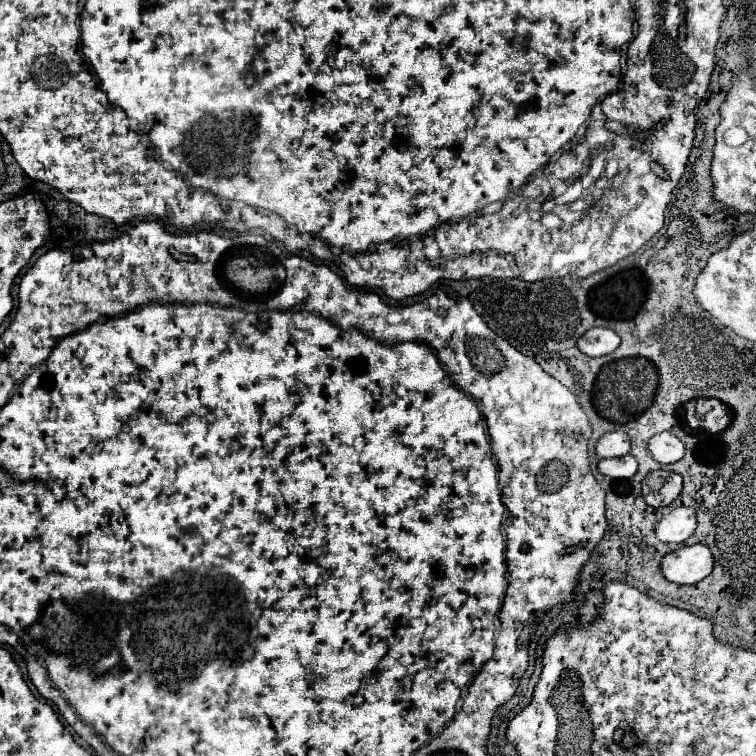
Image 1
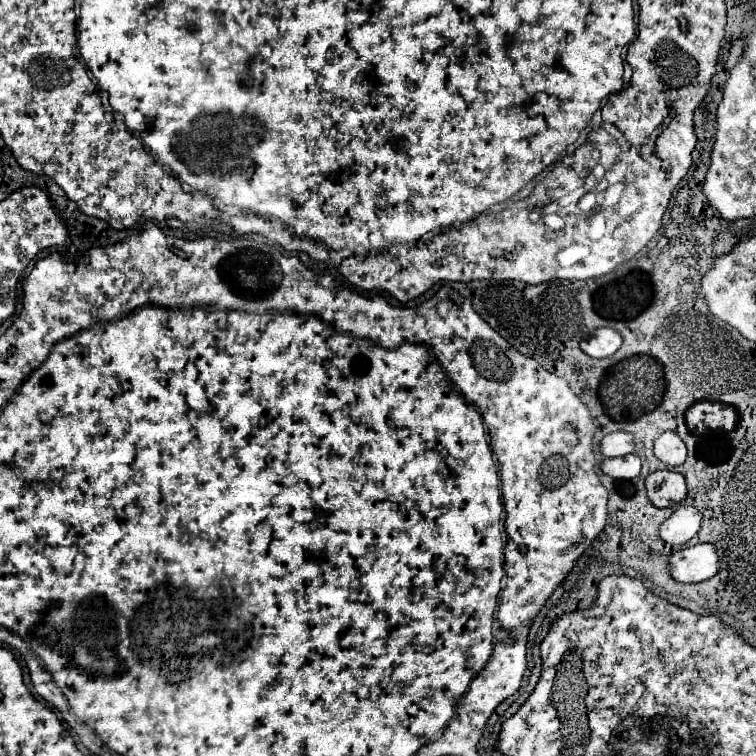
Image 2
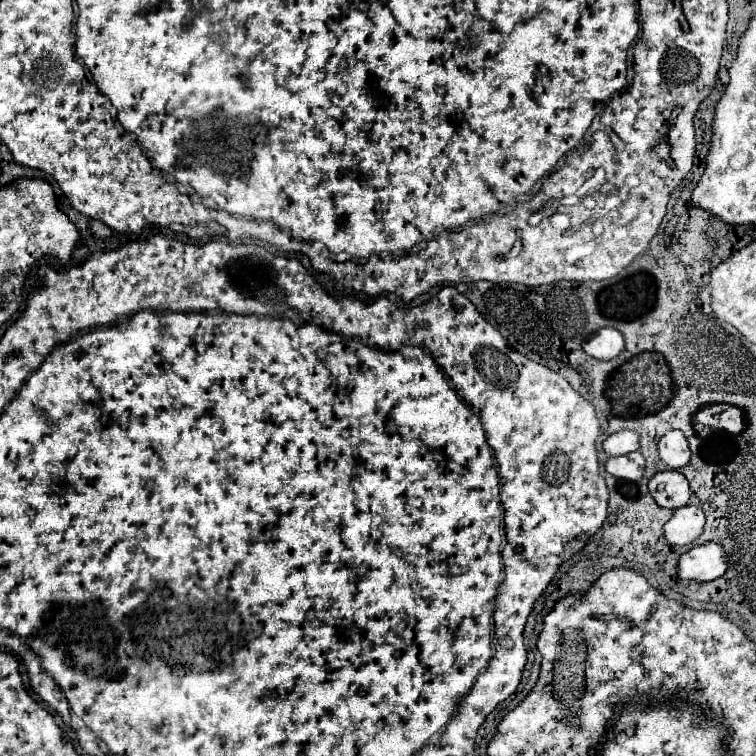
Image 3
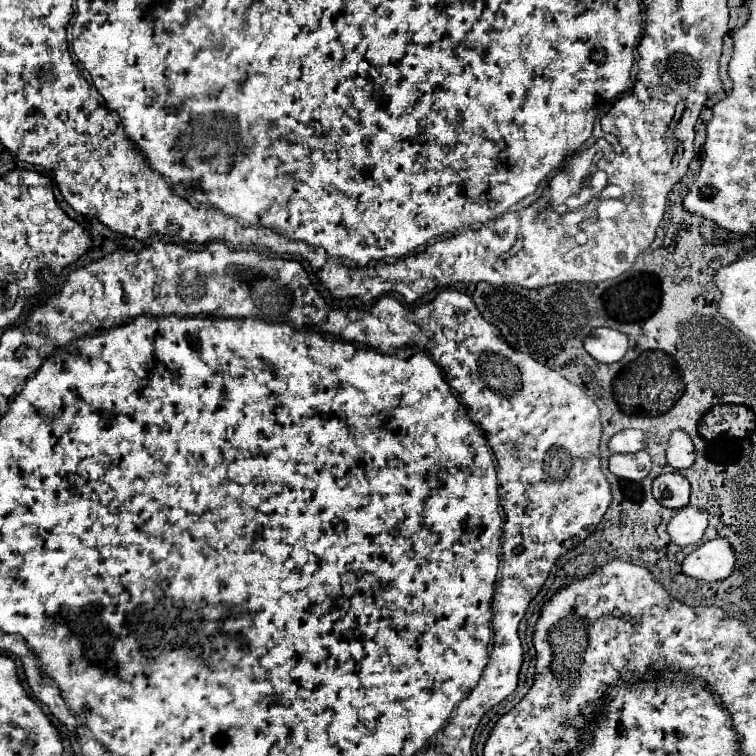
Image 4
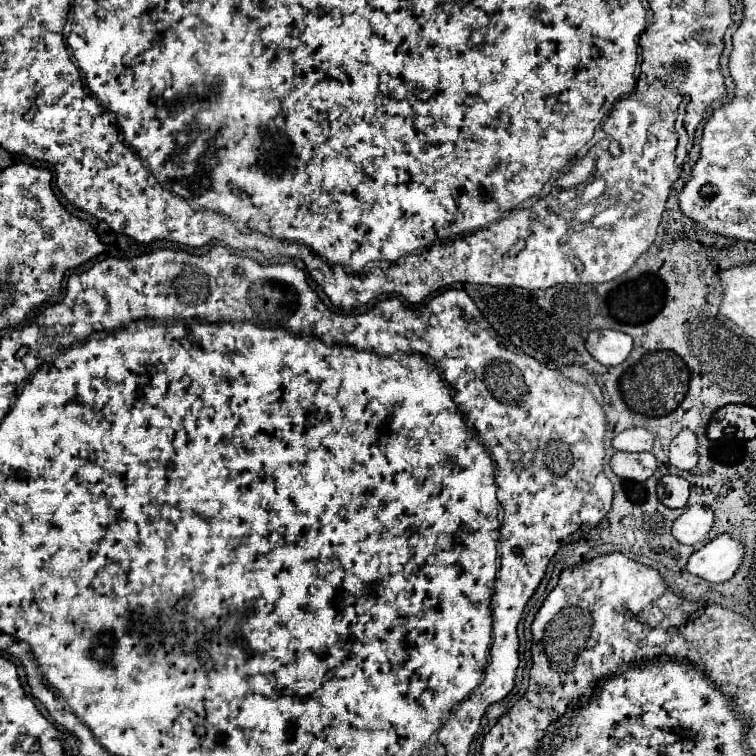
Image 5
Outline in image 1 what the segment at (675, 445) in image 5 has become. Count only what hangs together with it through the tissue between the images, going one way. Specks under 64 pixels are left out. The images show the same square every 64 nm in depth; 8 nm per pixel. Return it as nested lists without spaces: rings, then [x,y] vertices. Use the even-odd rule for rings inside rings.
[[[660,432],[650,438],[648,450],[660,464],[674,464],[684,456],[684,444],[672,432]]]

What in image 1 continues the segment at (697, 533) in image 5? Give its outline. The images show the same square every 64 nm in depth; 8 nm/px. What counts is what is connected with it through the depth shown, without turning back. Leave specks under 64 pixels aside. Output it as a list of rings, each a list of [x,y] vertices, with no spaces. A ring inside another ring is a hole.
[[[678,506],[656,524],[656,536],[666,544],[684,544],[694,534],[696,522],[692,508]]]

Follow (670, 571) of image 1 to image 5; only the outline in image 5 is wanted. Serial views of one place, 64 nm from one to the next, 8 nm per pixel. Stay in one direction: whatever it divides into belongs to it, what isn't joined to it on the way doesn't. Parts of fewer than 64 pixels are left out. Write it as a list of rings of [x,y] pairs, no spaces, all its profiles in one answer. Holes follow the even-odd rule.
[[[720,534],[704,548],[694,552],[688,560],[688,572],[706,582],[724,582],[736,574],[744,560],[744,544],[730,536]]]

